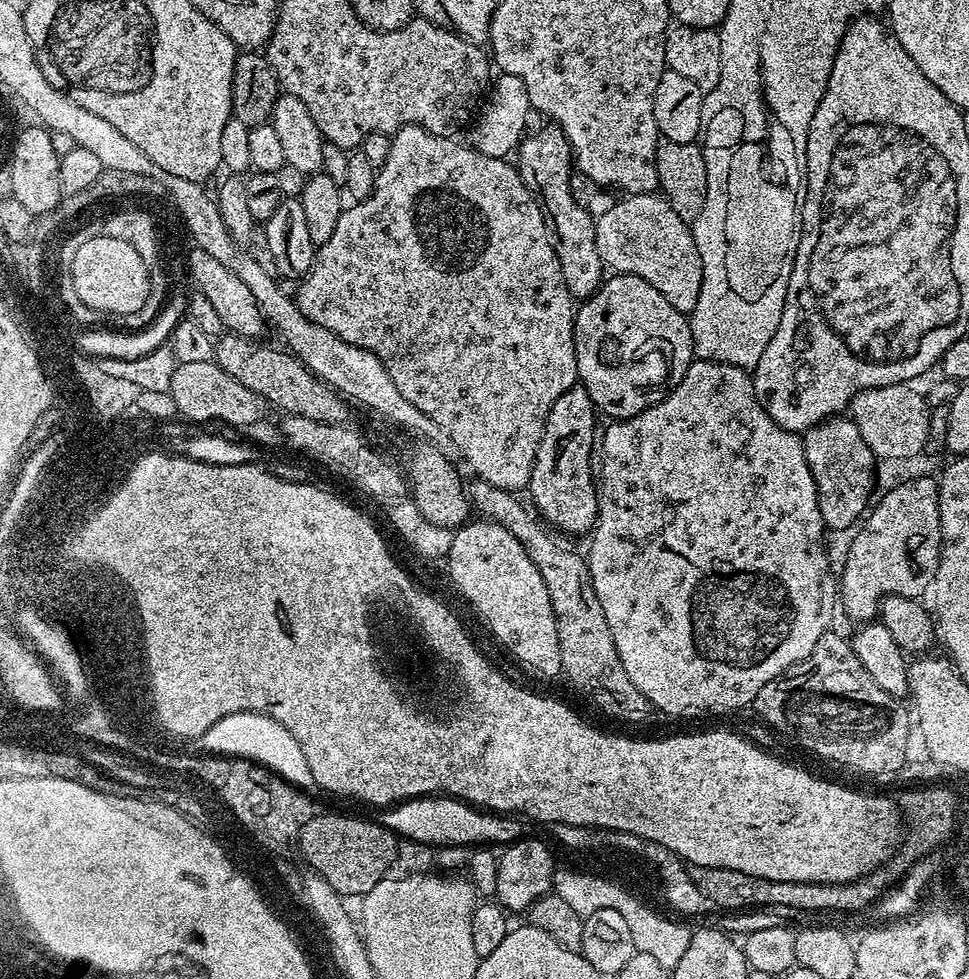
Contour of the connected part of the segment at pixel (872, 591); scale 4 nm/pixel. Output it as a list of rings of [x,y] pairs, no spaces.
[[[916,476],[912,484],[896,484],[880,501],[878,500],[871,505],[866,519],[860,524],[858,538],[854,540],[850,552],[846,555],[844,568],[838,573],[839,607],[850,619],[856,620],[855,622],[875,621],[880,604],[886,596],[923,597],[923,592],[925,595],[931,589],[938,574],[942,530],[940,529],[940,486],[937,477]]]

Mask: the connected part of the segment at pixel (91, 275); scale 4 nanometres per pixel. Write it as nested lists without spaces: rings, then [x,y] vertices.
[[[103,234],[91,238],[79,247],[72,266],[74,290],[81,302],[93,313],[109,312],[112,316],[130,316],[134,312],[145,311],[146,274],[146,262],[142,262],[138,250],[134,250],[130,242],[122,242],[122,238],[110,238]]]

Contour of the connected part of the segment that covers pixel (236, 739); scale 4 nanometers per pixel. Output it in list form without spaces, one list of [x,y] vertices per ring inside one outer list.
[[[239,712],[238,714],[226,715],[214,722],[205,734],[198,737],[196,744],[212,756],[223,756],[243,761],[250,761],[257,765],[270,768],[273,775],[281,777],[301,791],[312,792],[317,789],[314,782],[314,774],[310,773],[306,756],[295,741],[294,736],[286,726],[274,721],[268,715],[257,712]]]

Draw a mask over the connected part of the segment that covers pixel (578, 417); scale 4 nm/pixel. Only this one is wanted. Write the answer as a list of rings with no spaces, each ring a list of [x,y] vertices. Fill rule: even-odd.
[[[584,387],[566,390],[566,394],[562,394],[554,406],[550,406],[546,430],[534,458],[534,470],[527,487],[536,503],[535,511],[552,528],[554,526],[558,531],[569,532],[572,536],[591,533],[596,527],[596,515],[600,512],[598,480],[594,475],[594,445],[598,440],[596,420],[596,407]]]

